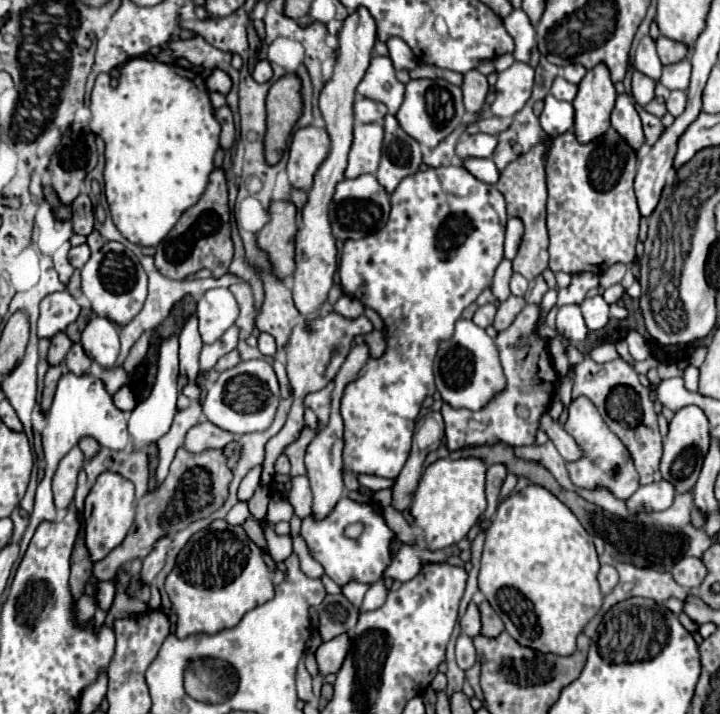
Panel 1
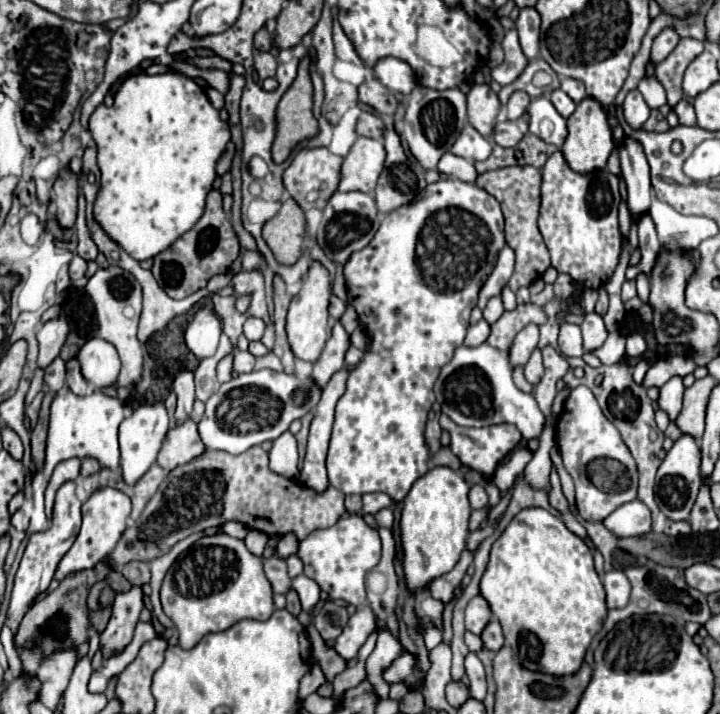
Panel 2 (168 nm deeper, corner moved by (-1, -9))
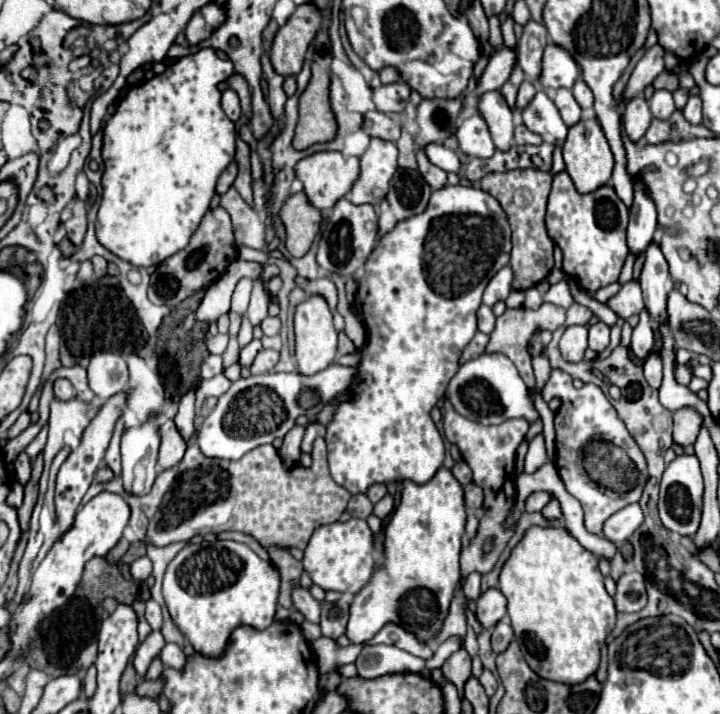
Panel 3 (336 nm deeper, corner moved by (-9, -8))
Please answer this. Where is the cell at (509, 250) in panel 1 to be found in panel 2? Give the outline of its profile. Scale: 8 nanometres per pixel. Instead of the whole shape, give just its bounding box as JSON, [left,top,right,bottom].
[478,246,514,310]

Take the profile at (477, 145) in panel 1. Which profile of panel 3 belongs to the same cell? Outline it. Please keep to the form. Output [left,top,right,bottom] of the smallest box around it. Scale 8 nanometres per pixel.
[456,113,496,159]

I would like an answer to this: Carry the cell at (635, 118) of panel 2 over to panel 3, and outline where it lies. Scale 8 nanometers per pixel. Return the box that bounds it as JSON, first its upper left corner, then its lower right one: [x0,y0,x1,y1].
[622,95,652,141]

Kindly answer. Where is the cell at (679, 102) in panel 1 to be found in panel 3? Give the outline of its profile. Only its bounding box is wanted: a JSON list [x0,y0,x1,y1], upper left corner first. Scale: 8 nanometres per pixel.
[682,95,702,125]

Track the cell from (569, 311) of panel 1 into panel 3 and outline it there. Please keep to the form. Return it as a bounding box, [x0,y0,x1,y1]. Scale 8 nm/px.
[560,325,588,363]

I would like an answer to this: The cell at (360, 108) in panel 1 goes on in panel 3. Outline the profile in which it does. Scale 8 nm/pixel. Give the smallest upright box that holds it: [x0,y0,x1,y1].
[362,111,400,141]

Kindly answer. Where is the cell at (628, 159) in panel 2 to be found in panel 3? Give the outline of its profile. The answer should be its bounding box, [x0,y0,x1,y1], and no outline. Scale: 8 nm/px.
[628,183,656,257]

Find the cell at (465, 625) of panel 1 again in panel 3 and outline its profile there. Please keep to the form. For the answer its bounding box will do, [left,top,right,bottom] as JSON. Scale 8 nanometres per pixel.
[476,589,506,629]

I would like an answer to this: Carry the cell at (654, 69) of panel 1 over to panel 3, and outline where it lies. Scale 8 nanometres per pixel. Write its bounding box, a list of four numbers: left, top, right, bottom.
[650,91,676,119]

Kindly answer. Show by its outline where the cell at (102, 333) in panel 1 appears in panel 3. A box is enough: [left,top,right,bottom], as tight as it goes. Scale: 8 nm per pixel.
[88,353,128,399]

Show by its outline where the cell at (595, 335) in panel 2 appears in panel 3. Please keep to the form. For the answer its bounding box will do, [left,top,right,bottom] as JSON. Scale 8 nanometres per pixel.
[588,323,610,353]

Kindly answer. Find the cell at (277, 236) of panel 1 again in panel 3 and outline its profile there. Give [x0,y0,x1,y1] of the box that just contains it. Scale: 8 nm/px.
[280,193,322,257]

